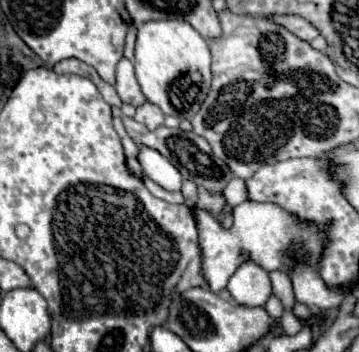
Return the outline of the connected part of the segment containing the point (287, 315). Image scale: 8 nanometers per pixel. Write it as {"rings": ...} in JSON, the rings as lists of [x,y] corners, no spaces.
{"rings":[[[284,311],[284,316],[282,316],[282,326],[284,326],[284,332],[288,334],[288,336],[294,336],[294,334],[298,334],[300,332],[300,328],[302,328],[302,324],[300,324],[300,320],[296,318],[293,311]]]}

